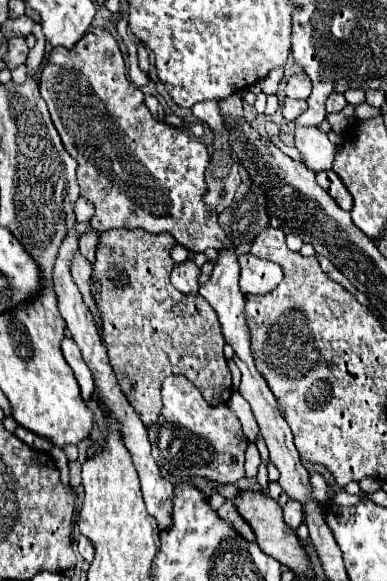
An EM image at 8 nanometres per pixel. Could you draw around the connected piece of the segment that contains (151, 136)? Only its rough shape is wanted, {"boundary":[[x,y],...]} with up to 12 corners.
{"boundary":[[115,38],[53,48],[41,98],[91,226],[231,250],[209,154],[157,122]]}

